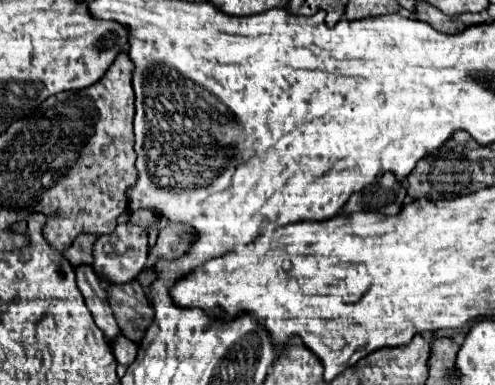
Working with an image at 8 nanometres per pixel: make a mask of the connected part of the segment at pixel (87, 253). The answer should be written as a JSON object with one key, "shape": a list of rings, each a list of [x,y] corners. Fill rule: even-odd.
{"shape":[[[80,233],[74,243],[64,251],[64,257],[72,263],[72,265],[82,265],[82,263],[90,263],[92,261],[92,245],[98,237],[90,235],[90,233]]]}

